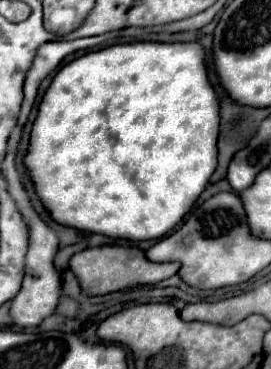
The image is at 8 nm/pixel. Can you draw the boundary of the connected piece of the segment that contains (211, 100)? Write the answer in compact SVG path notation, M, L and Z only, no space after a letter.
M154 41L112 45L96 53L86 53L70 61L56 73L52 85L48 87L38 107L38 117L32 127L30 149L28 149L24 163L30 171L30 177L36 185L36 191L42 203L46 205L54 221L82 229L82 231L102 233L114 239L130 239L130 241L158 239L166 235L168 231L172 231L182 221L182 217L190 211L190 207L196 203L196 199L208 185L218 163L218 149L216 149L218 127L220 127L220 99L208 79L206 53L202 45L198 43L154 43Z

